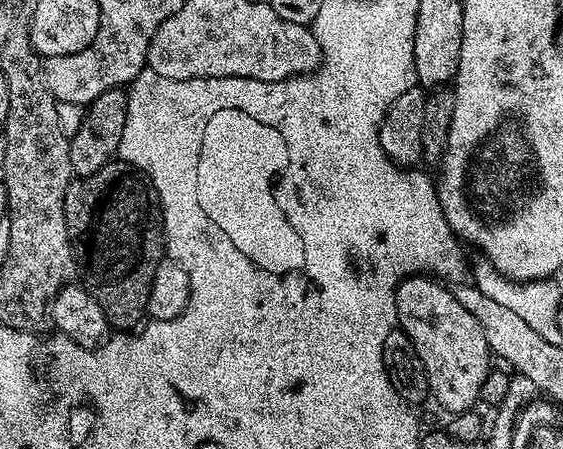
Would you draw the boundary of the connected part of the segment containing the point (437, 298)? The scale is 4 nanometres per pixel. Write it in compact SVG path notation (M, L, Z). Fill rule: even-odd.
M413 275L404 278L396 288L396 319L399 328L403 329L410 343L414 343L414 351L418 351L418 359L426 367L426 379L431 400L437 401L448 415L466 413L473 408L476 396L488 377L488 357L490 350L488 340L478 323L478 319L465 305L458 303L451 288L428 275Z

